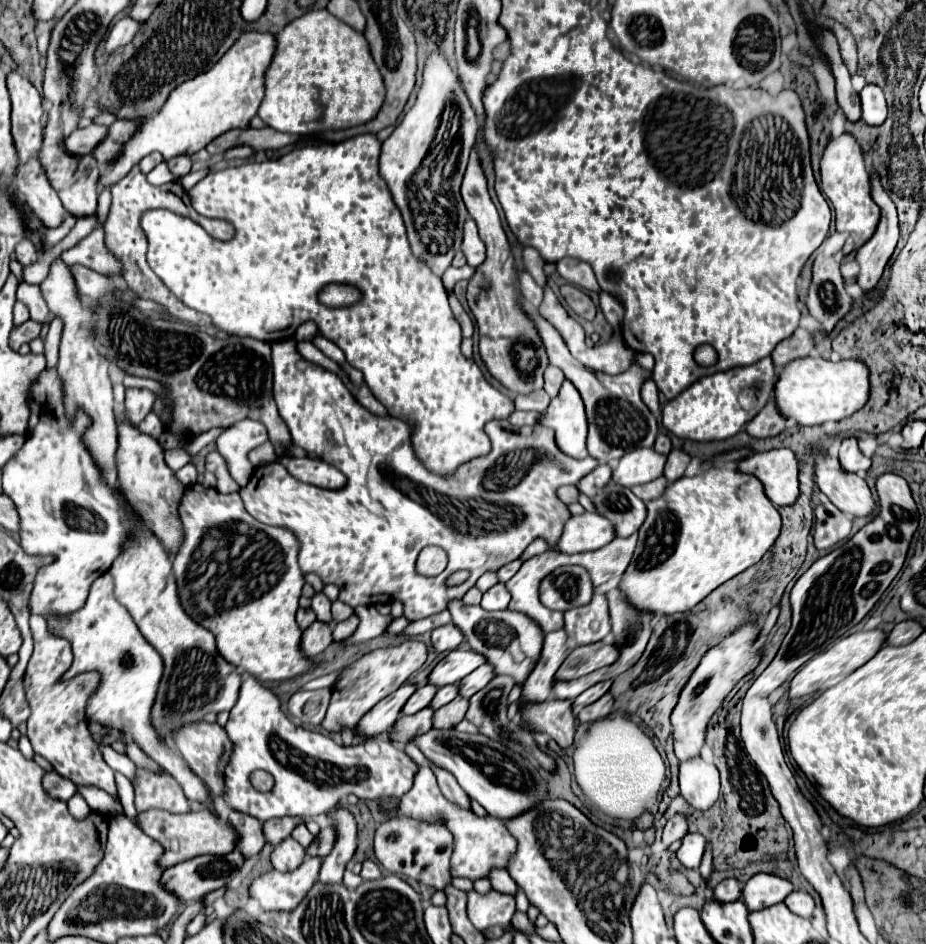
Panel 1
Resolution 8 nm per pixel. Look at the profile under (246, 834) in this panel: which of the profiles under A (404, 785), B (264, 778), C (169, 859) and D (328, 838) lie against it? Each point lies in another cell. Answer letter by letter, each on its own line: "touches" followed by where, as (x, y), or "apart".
A: touches (248, 815)
B: apart
C: touches (235, 834)
D: apart

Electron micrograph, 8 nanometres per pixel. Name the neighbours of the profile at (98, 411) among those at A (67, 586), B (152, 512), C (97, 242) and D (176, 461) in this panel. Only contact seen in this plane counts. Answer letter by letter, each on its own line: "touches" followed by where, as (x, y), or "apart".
A: touches (83, 433)
B: touches (116, 453)
C: touches (63, 262)
D: apart

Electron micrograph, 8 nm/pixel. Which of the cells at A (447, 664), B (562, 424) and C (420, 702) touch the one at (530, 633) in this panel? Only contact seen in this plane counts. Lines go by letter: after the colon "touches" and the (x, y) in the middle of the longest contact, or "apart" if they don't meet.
A: touches (476, 652)
B: touches (451, 600)
C: apart

